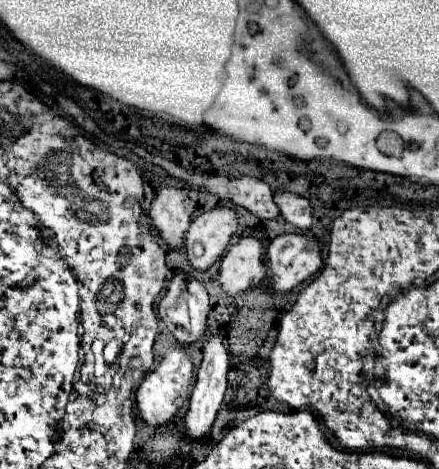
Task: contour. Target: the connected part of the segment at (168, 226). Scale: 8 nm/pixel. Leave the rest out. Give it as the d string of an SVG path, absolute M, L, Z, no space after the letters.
M162 185L150 205L150 225L168 243L168 247L178 249L184 241L184 233L188 231L194 211L196 203L188 197L186 189Z

